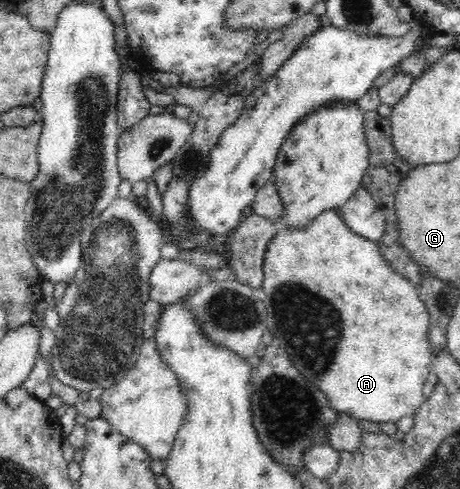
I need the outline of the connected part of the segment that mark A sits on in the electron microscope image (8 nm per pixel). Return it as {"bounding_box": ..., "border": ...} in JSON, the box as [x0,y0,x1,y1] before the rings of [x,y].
{"bounding_box":[263,208,432,422],"border":[[[332,208],[323,212],[315,219],[315,222],[308,227],[298,229],[278,230],[276,236],[270,240],[266,254],[264,254],[264,282],[263,290],[266,298],[263,303],[267,310],[267,330],[269,330],[276,343],[287,350],[296,368],[314,386],[317,386],[328,398],[331,407],[339,414],[350,414],[356,420],[370,420],[370,422],[398,422],[400,418],[416,415],[424,402],[422,388],[428,374],[432,372],[432,350],[428,341],[428,330],[430,330],[430,315],[426,312],[424,302],[418,296],[416,286],[408,282],[394,272],[388,261],[382,256],[377,243],[368,241],[363,236],[352,233],[348,225],[342,221],[340,212]]]}

